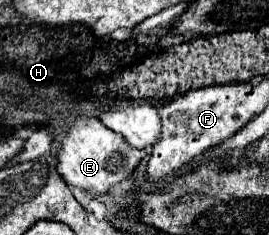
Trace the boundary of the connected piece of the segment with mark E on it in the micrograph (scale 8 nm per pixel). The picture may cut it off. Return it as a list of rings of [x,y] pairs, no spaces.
[[[79,117],[67,127],[67,133],[61,141],[57,169],[69,185],[99,197],[109,193],[109,189],[113,189],[123,179],[131,177],[145,157],[147,157],[147,149],[141,151],[133,149],[119,133],[113,133],[101,121]]]

